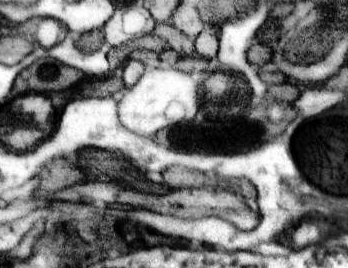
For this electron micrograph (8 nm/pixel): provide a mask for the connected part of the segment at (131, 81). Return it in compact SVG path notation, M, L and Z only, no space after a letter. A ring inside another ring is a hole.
M128 60L124 66L124 84L130 88L136 84L136 80L142 76L144 72L144 64L138 60Z

